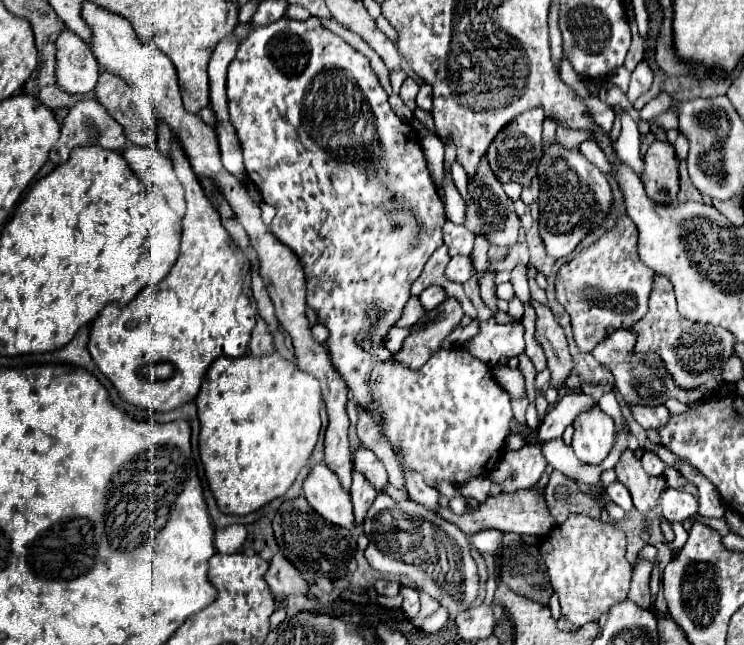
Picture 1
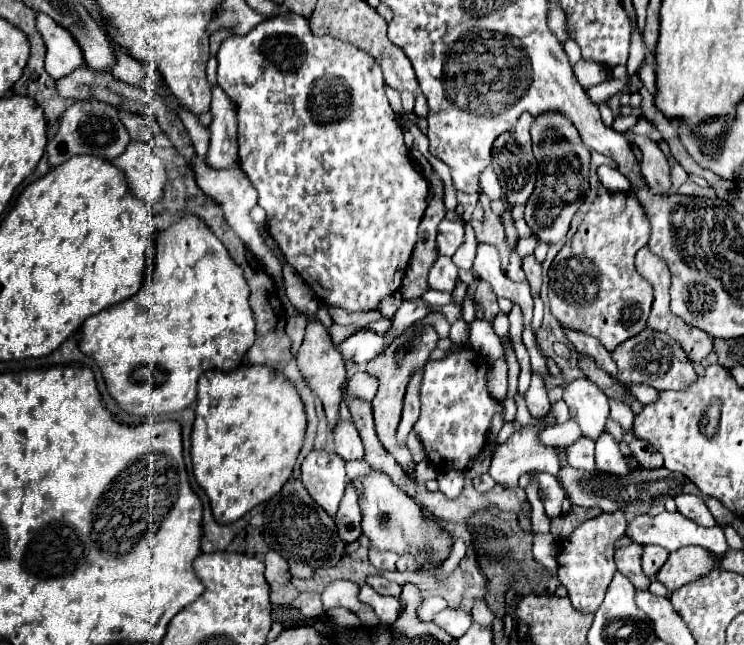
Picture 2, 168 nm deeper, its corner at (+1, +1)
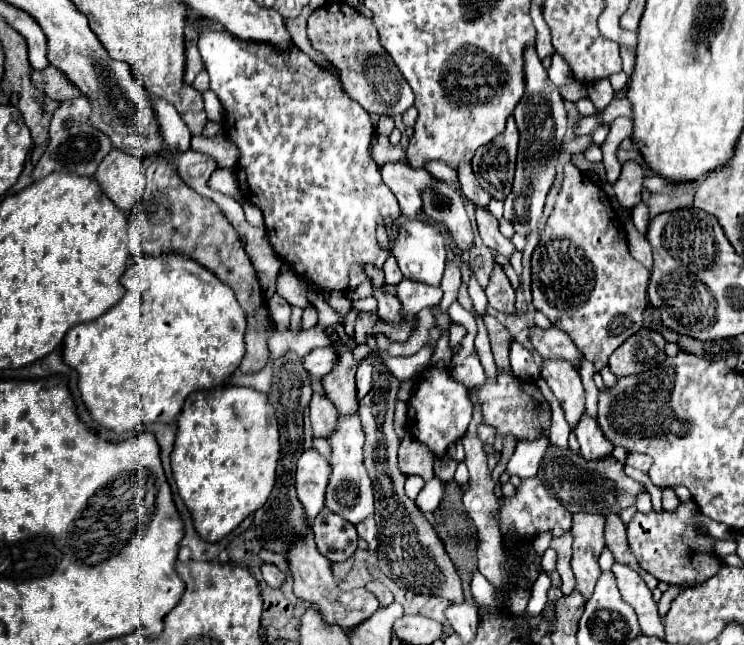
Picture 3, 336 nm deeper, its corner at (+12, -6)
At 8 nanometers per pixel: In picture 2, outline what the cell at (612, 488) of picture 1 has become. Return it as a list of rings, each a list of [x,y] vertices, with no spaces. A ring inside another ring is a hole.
[[[607,431],[595,441],[595,463],[601,473],[609,473],[619,479],[629,475],[629,467],[623,453],[619,451],[619,443],[613,441],[613,437]]]

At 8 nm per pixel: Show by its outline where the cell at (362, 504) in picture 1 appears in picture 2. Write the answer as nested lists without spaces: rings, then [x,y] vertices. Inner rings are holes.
[[[353,483],[347,485],[339,513],[335,515],[335,523],[339,529],[339,535],[351,543],[357,541],[361,535],[361,505],[359,505],[359,491],[355,489]]]

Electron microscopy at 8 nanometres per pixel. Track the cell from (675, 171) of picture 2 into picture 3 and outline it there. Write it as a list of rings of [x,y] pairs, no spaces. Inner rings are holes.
[[[644,202],[638,204],[638,206],[634,208],[634,212],[632,212],[632,220],[634,220],[636,230],[638,230],[640,234],[646,236],[646,230],[648,230],[648,222],[650,222],[650,218],[648,218],[648,206],[646,206]]]

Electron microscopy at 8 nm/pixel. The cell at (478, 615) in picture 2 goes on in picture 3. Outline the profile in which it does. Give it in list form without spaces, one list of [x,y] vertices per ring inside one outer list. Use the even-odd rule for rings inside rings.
[[[380,374],[374,380],[372,390],[360,400],[358,416],[366,432],[364,444],[364,468],[374,486],[376,500],[376,522],[378,522],[378,550],[376,558],[380,570],[394,580],[400,588],[424,596],[440,596],[450,602],[462,602],[460,578],[448,558],[444,544],[436,536],[432,524],[422,516],[414,500],[404,492],[406,476],[398,470],[398,436],[394,432],[394,400],[398,392],[398,380],[392,374]]]

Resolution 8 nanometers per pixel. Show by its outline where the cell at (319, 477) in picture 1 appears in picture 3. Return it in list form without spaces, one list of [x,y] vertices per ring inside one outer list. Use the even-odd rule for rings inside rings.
[[[306,450],[298,458],[298,466],[294,474],[296,492],[310,522],[324,508],[324,492],[328,486],[328,476],[330,476],[328,460],[320,456],[316,450]]]

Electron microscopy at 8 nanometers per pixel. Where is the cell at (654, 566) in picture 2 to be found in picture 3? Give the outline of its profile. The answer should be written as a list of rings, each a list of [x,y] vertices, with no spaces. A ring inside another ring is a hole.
[[[692,500],[682,502],[674,512],[654,508],[646,514],[636,512],[628,522],[628,542],[640,568],[670,586],[696,586],[714,576],[724,562],[716,556],[708,530],[696,522],[698,514],[700,508]]]

